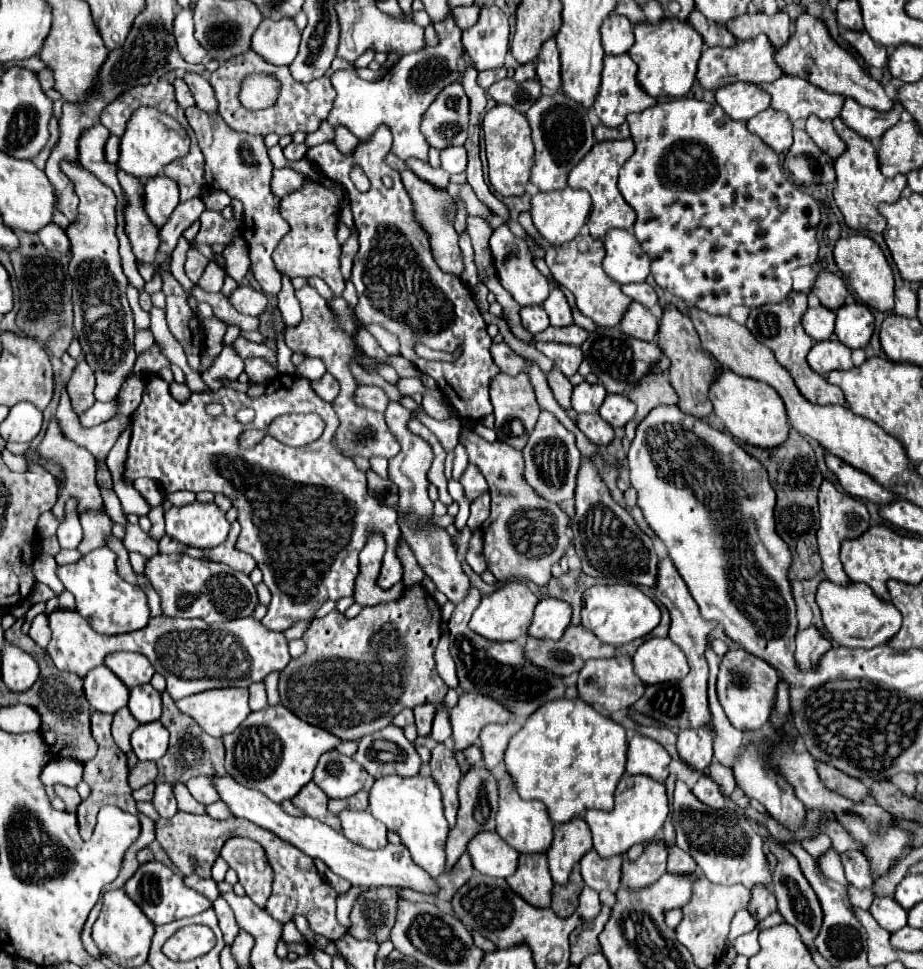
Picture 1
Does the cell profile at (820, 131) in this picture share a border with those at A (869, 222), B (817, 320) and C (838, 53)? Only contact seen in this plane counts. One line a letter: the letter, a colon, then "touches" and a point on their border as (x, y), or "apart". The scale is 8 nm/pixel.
A: touches (839, 137)
B: apart
C: apart

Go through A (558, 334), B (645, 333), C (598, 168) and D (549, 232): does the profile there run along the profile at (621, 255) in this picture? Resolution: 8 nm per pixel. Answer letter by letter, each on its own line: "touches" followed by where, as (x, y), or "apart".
A: apart
B: apart
C: touches (616, 227)
D: apart

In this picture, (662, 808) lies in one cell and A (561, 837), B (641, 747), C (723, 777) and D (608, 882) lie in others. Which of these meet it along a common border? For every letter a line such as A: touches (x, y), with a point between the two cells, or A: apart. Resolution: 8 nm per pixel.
A: touches (590, 830)
B: touches (646, 775)
C: apart
D: touches (607, 857)

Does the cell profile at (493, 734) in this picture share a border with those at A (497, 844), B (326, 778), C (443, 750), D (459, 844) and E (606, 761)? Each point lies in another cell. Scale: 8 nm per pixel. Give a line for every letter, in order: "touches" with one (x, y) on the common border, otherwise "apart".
A: apart
B: apart
C: apart
D: touches (486, 766)
E: touches (508, 741)

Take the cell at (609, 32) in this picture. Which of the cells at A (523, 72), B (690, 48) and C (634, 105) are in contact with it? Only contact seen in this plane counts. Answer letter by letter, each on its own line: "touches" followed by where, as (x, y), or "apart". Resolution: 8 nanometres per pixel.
A: apart
B: touches (633, 39)
C: touches (616, 55)

